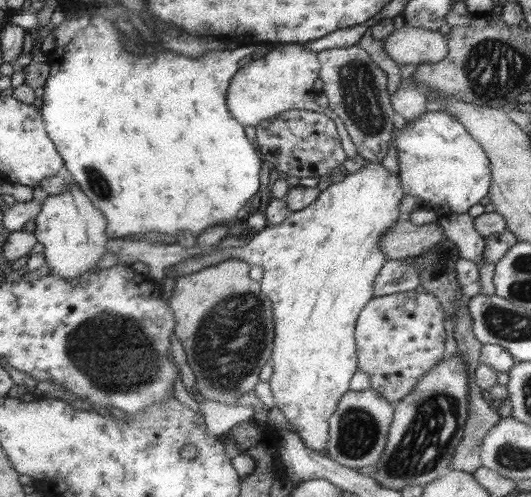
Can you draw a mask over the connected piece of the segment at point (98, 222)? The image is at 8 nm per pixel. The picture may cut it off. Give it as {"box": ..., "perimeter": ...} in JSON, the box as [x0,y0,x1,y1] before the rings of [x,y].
{"box":[36,185,104,281],"perimeter":[[[72,185],[61,195],[48,196],[42,202],[42,213],[38,215],[38,228],[36,236],[40,244],[46,246],[44,254],[48,264],[52,266],[54,274],[62,275],[64,279],[72,281],[80,275],[92,272],[97,260],[104,254],[104,215],[100,210],[94,208],[94,203],[88,195],[80,188],[80,185]]]}

